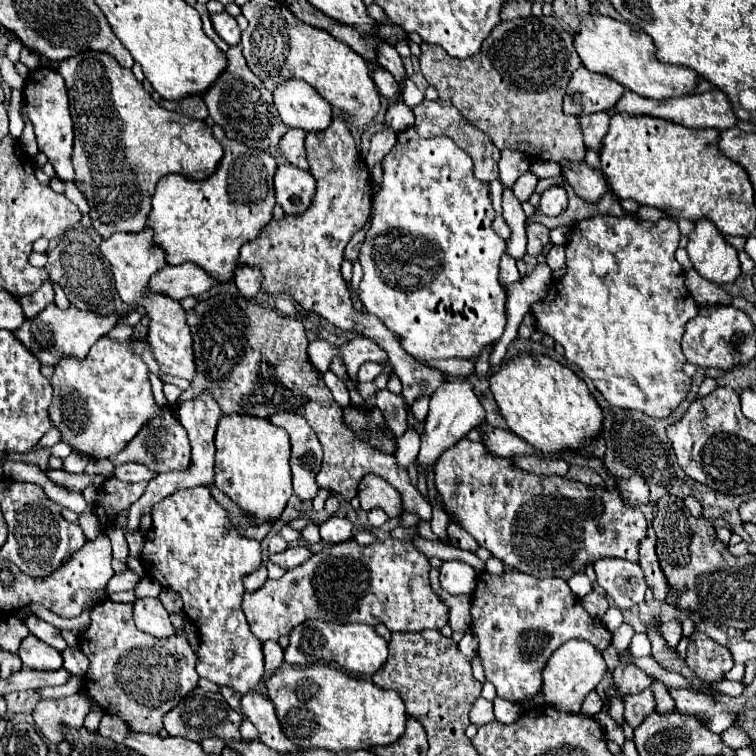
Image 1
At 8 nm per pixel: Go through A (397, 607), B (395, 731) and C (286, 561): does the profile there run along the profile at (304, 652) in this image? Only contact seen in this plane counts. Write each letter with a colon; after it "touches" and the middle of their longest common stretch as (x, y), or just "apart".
A: touches (330, 621)
B: touches (327, 663)
C: apart

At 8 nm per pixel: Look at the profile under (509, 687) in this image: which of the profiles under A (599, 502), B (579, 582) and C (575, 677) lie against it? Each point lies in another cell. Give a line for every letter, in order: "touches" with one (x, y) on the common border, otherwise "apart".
A: touches (535, 576)
B: touches (572, 591)
C: touches (559, 647)

